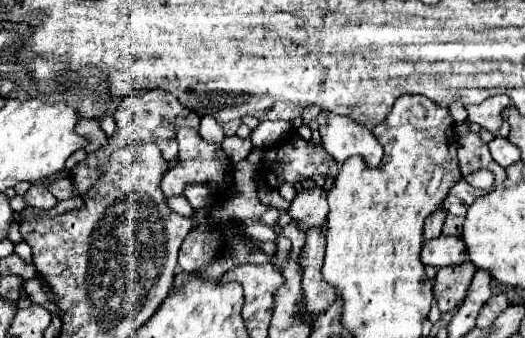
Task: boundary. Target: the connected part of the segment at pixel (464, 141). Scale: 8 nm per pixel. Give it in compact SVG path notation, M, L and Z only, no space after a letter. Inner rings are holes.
M470 132L458 140L458 160L460 160L462 176L468 176L468 174L484 168L494 174L494 186L502 184L506 178L504 168L498 162L494 162L488 146L474 132Z

